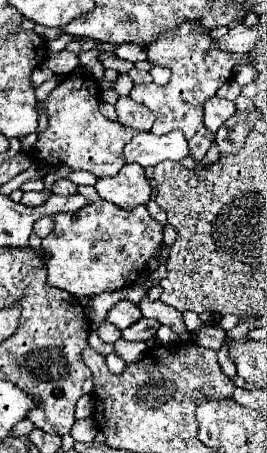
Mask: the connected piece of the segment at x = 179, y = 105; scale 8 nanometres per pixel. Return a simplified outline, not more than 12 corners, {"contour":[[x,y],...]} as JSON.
{"contour":[[199,22],[147,44],[171,80],[133,86],[153,134],[181,130],[201,162],[215,140],[205,100],[247,54],[217,48]]}

